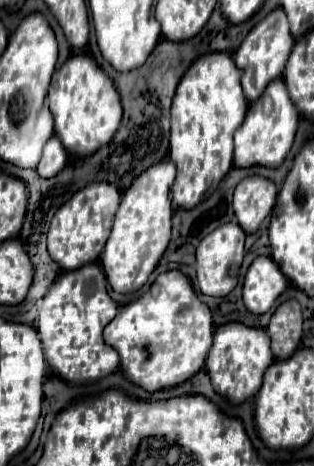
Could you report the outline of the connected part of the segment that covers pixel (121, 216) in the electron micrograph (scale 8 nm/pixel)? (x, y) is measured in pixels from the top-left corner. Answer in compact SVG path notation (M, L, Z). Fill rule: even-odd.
M160 161L158 165L152 165L146 173L142 173L142 177L136 177L134 185L130 185L130 189L122 193L112 233L100 257L106 277L112 289L118 293L130 293L140 289L148 281L152 269L158 265L162 253L168 247L172 227L172 201L168 195L174 183L174 175L174 163Z

